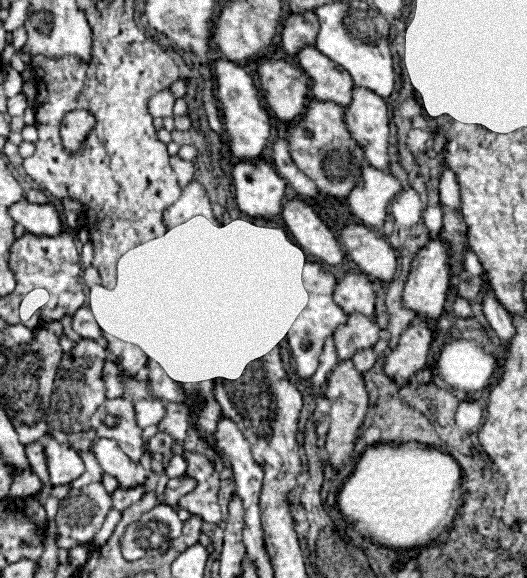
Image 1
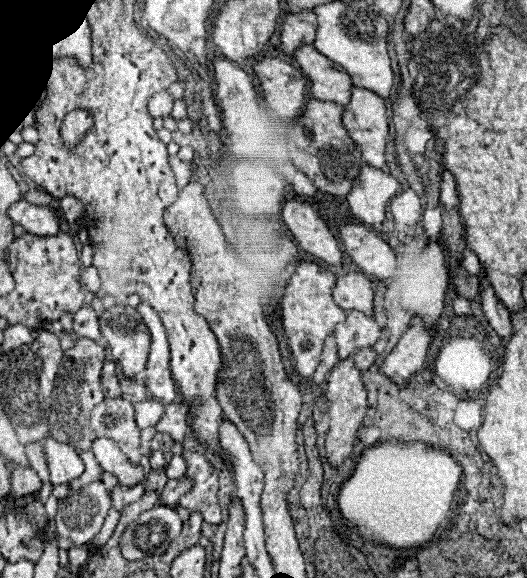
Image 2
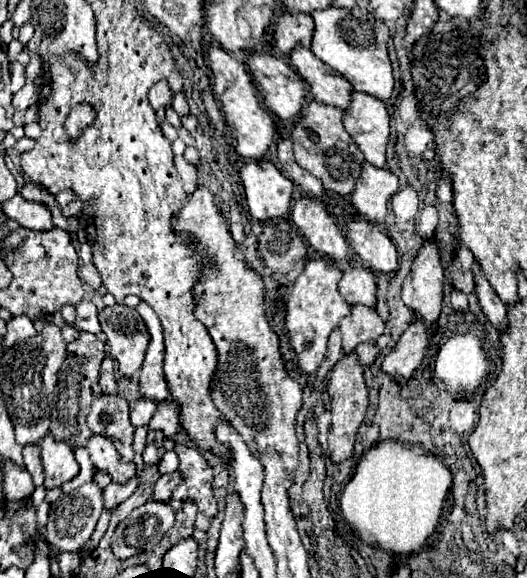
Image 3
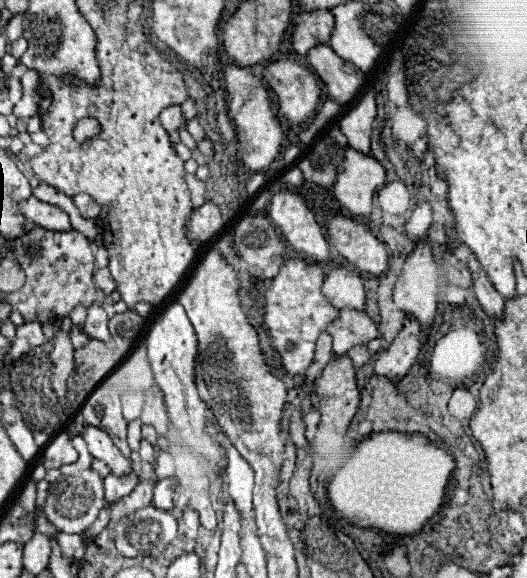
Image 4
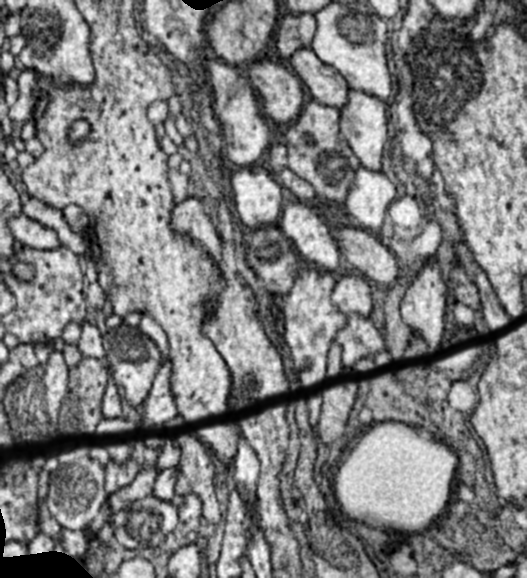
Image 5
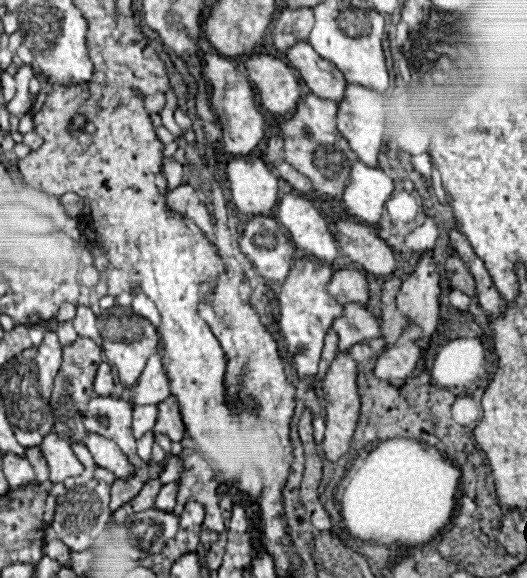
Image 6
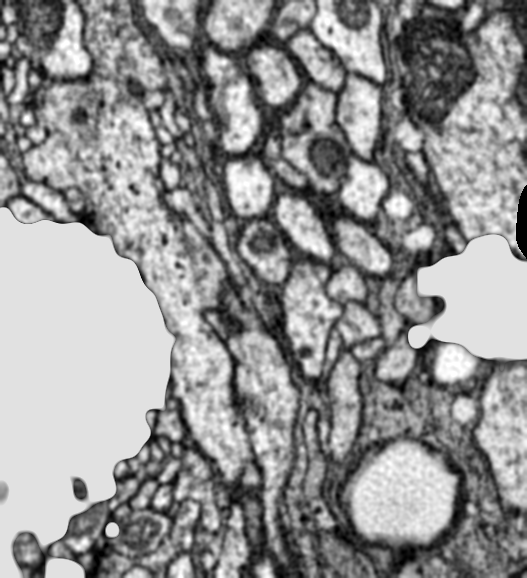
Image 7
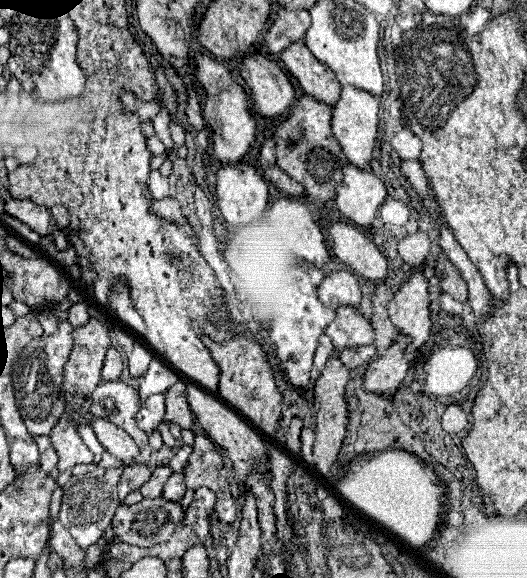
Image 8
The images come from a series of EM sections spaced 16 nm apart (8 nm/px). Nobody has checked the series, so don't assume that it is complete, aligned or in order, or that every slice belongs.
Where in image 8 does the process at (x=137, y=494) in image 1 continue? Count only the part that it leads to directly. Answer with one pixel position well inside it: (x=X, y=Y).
(x=135, y=476)

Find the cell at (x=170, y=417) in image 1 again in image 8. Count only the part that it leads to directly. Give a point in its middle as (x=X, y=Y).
(x=177, y=406)

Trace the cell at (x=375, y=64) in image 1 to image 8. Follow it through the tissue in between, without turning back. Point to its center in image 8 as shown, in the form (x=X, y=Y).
(x=345, y=36)

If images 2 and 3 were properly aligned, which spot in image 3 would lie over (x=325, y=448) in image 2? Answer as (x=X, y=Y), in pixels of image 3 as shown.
(x=328, y=445)

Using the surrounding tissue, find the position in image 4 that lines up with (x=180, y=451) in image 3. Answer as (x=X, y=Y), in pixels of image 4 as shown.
(x=174, y=451)

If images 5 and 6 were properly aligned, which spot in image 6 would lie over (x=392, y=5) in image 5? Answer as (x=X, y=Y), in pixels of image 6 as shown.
(x=391, y=0)

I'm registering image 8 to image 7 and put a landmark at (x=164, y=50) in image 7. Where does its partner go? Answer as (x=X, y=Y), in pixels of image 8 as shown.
(x=159, y=59)

